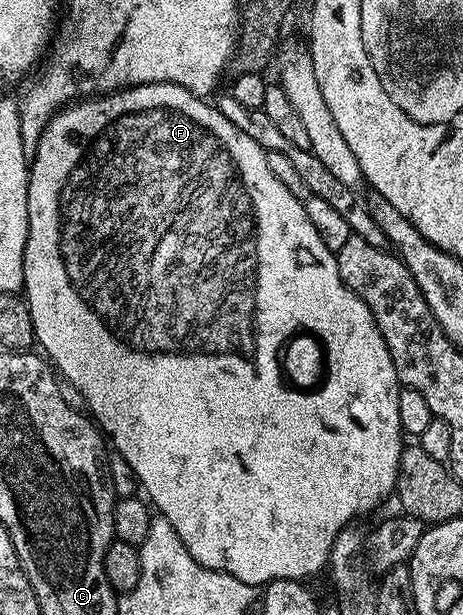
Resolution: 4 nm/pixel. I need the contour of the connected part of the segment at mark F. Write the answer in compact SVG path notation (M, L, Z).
M157 81L151 85L131 85L125 89L107 93L110 93L107 97L94 97L91 101L78 99L59 109L42 130L40 143L33 146L32 149L32 160L28 165L30 171L28 239L22 256L22 266L24 267L22 283L24 300L32 315L34 340L39 346L42 344L41 352L48 358L49 364L84 395L93 420L97 422L101 432L109 440L110 437L114 440L119 455L126 460L127 467L138 476L143 491L150 496L149 504L154 509L158 508L155 510L160 516L168 519L168 523L172 523L172 527L176 527L176 535L180 535L180 539L186 544L186 550L190 552L196 563L232 575L236 579L240 579L240 583L248 583L255 587L262 587L269 582L279 581L285 577L307 579L306 577L312 576L313 573L327 568L330 560L330 548L333 547L338 532L345 525L351 524L357 513L366 513L369 509L376 508L389 493L391 496L398 483L400 455L404 448L404 434L400 423L400 403L398 402L400 382L396 375L396 367L392 363L392 355L384 343L384 335L380 335L380 327L376 323L372 311L352 290L347 289L345 283L340 279L338 258L328 251L328 247L324 247L320 235L316 235L316 227L312 227L312 219L308 219L305 204L298 201L296 195L292 195L292 191L288 191L288 187L284 187L284 183L280 183L280 179L276 179L276 175L272 175L272 170L268 167L266 150L261 149L252 139L248 139L248 135L244 135L244 131L240 131L240 127L232 127L232 123L228 123L228 119L224 119L224 115L220 115L220 111L209 100L192 95L192 91L167 81Z

